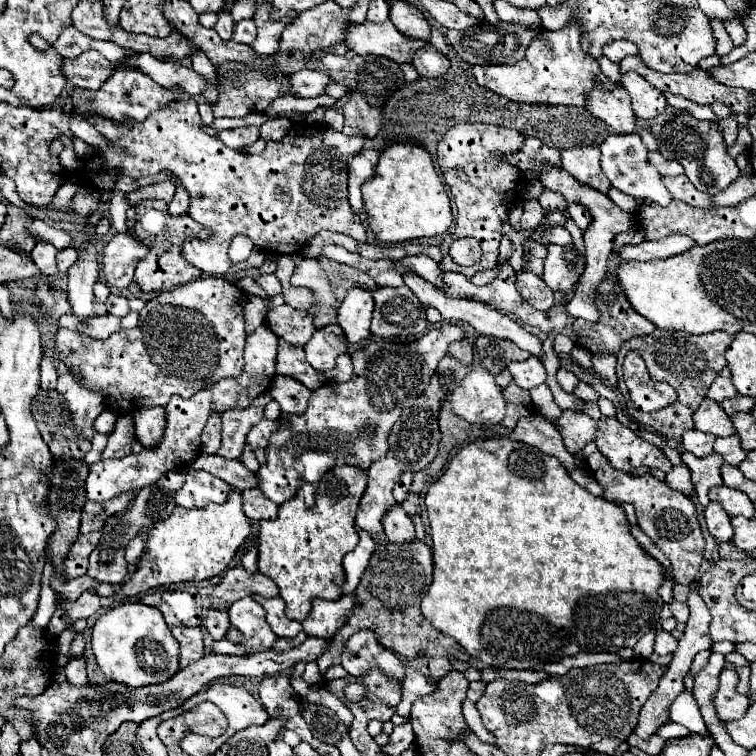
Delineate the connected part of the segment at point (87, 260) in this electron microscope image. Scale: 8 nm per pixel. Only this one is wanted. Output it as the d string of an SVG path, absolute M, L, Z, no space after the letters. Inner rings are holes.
M89 244L81 246L81 254L79 260L71 266L69 270L69 304L75 316L81 316L83 320L93 318L93 316L101 316L107 314L107 308L103 302L99 302L93 296L93 284L97 282L97 272L99 272L99 264L97 264L97 250L91 248Z

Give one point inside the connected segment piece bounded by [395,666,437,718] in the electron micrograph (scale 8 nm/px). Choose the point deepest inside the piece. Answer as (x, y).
(415, 684)

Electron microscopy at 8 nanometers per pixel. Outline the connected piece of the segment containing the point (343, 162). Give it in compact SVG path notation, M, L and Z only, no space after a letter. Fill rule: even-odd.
M181 98L181 100L169 102L163 110L151 114L145 122L135 122L131 130L127 130L125 124L115 124L99 116L85 118L85 120L89 120L111 142L107 150L97 150L97 156L85 164L85 178L95 188L111 190L115 180L123 174L137 180L141 176L153 176L159 170L171 170L181 180L183 188L191 196L189 216L201 226L207 226L211 230L211 238L207 240L185 238L183 258L187 258L189 264L197 266L209 276L223 276L231 268L232 262L228 257L228 248L235 234L249 236L255 246L259 246L263 252L269 252L269 254L275 254L275 252L295 254L305 242L309 242L321 230L341 232L341 234L353 236L357 242L367 240L365 226L359 220L359 216L351 212L351 206L347 200L347 162L353 154L363 150L363 144L367 140L363 138L363 134L345 136L343 132L337 132L329 126L311 126L307 122L297 122L281 140L267 142L263 154L255 156L255 154L231 150L229 146L219 142L219 138L205 134L201 130L201 116L197 112L197 102L193 98ZM285 244L289 244L293 250L277 250L279 246L285 246Z

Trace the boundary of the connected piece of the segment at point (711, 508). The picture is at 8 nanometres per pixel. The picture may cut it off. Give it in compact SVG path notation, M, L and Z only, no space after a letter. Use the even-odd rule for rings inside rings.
M711 502L705 508L705 522L707 522L709 532L715 538L719 538L721 542L731 542L731 534L735 534L735 532L731 530L731 518L723 510L723 506L719 506L717 502Z

